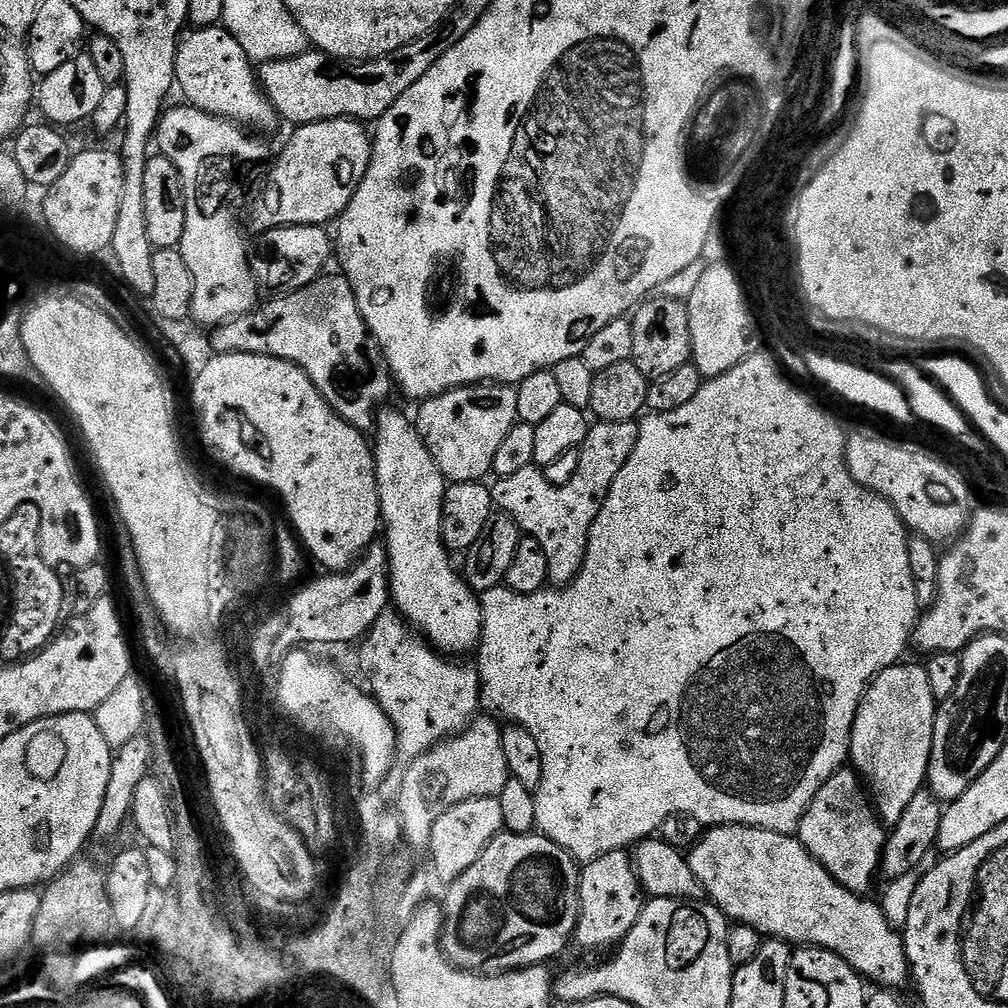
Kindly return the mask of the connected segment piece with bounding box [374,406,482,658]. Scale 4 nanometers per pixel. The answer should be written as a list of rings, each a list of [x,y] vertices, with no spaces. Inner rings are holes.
[[[392,406],[385,407],[376,417],[375,432],[376,481],[380,495],[382,540],[388,549],[388,587],[391,603],[395,611],[433,648],[456,658],[463,657],[460,656],[463,652],[468,652],[471,648],[473,651],[479,645],[482,634],[482,606],[481,597],[473,592],[468,581],[457,569],[456,572],[452,569],[453,557],[442,542],[445,478],[438,470],[430,450],[426,450],[420,431],[409,417],[407,420],[402,413],[395,412]]]

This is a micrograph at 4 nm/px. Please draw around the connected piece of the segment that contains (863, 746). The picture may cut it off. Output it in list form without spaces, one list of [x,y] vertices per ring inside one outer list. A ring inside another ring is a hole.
[[[901,662],[874,677],[858,706],[852,727],[850,764],[862,777],[885,825],[897,824],[914,794],[925,787],[934,742],[938,702],[923,663]]]

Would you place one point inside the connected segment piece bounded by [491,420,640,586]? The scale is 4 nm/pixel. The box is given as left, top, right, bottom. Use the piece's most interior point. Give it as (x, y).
(560, 518)

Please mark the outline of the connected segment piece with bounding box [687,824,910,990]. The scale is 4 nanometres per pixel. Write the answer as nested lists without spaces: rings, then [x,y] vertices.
[[[717,824],[709,827],[703,833],[700,840],[692,845],[687,853],[688,865],[690,870],[694,870],[694,878],[698,878],[698,882],[702,882],[707,899],[715,904],[729,921],[737,924],[745,924],[754,930],[758,930],[760,935],[765,938],[774,940],[785,940],[787,944],[793,946],[807,946],[809,948],[824,948],[828,952],[837,952],[838,955],[845,960],[865,981],[877,980],[879,987],[884,990],[900,990],[904,983],[909,983],[910,969],[908,967],[908,959],[906,958],[906,950],[904,949],[903,935],[897,929],[893,928],[887,921],[886,914],[883,912],[881,905],[871,898],[861,898],[859,895],[852,893],[848,889],[837,882],[821,865],[810,855],[802,846],[802,842],[795,835],[787,836],[786,834],[778,834],[770,830],[762,830],[761,828],[747,828],[741,824]]]

